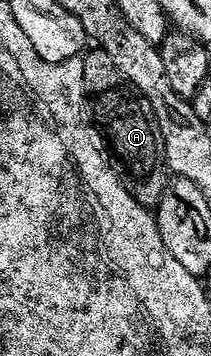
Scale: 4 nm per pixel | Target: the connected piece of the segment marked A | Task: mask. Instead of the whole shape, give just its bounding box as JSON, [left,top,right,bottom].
[83,49,171,208]

